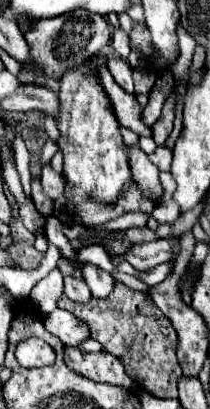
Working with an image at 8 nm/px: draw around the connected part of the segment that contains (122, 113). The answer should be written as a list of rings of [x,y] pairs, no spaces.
[[[103,65],[97,67],[97,77],[99,77],[99,83],[101,83],[105,95],[107,95],[109,101],[111,101],[111,107],[113,107],[113,111],[115,111],[117,121],[119,121],[123,127],[129,127],[131,131],[135,131],[139,137],[151,135],[151,129],[149,129],[149,127],[143,127],[143,123],[141,123],[141,115],[139,115],[141,105],[137,103],[135,95],[131,95],[131,93],[127,93],[125,89],[121,89],[121,87],[115,83],[113,75],[109,73],[109,69],[103,67]]]

